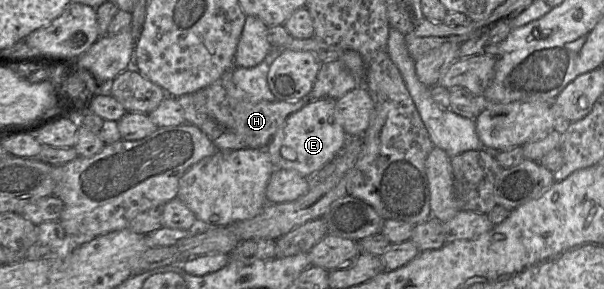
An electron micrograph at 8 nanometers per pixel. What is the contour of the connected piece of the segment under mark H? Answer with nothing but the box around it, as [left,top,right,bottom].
[193,69,307,149]

